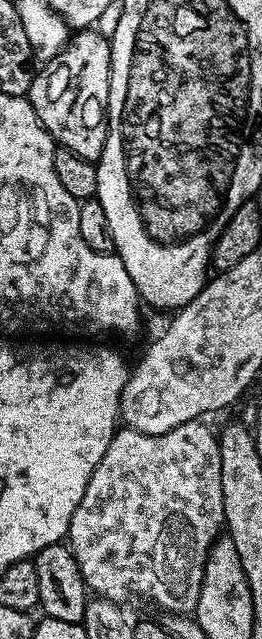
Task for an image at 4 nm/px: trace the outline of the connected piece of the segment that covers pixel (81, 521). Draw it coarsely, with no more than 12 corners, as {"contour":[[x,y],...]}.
{"contour":[[204,423],[119,429],[70,521],[87,591],[193,615],[226,521]]}

